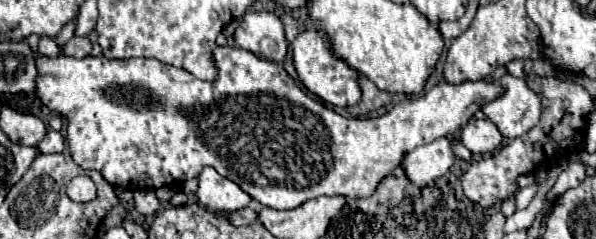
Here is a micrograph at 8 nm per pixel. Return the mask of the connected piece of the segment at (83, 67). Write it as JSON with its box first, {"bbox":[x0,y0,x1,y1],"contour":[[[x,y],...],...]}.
{"bbox":[26,36,504,210],"contour":[[[36,36],[26,38],[26,44],[32,48],[32,54],[36,58],[36,96],[42,100],[42,104],[46,104],[52,112],[62,114],[68,120],[68,146],[70,146],[70,154],[76,160],[76,164],[80,164],[84,170],[98,170],[112,186],[118,188],[160,188],[164,184],[174,184],[174,182],[184,182],[188,178],[196,178],[204,166],[212,166],[218,174],[222,174],[224,178],[230,178],[232,182],[236,182],[244,192],[248,192],[254,200],[258,200],[262,206],[274,208],[274,210],[292,210],[300,204],[304,204],[310,198],[316,196],[348,196],[350,200],[356,198],[364,198],[370,196],[378,184],[394,170],[402,164],[404,154],[412,152],[414,148],[422,146],[422,144],[430,144],[436,138],[442,136],[450,136],[454,132],[460,130],[462,124],[468,124],[468,120],[486,104],[496,100],[498,96],[504,94],[504,88],[494,80],[494,78],[484,78],[484,80],[466,80],[460,84],[450,84],[450,82],[440,82],[436,84],[432,90],[428,90],[422,96],[416,98],[408,98],[398,102],[392,110],[388,110],[386,114],[378,116],[378,118],[344,118],[340,114],[336,114],[332,108],[328,108],[326,104],[322,104],[320,100],[314,100],[310,96],[306,96],[296,82],[286,74],[282,64],[276,62],[268,62],[268,60],[260,60],[258,56],[252,56],[252,52],[242,50],[242,48],[216,48],[214,56],[218,62],[218,80],[214,82],[206,82],[206,80],[198,80],[196,76],[192,76],[188,70],[184,68],[176,68],[170,64],[162,64],[154,58],[128,58],[128,60],[118,60],[118,58],[96,58],[96,56],[88,56],[88,58],[72,58],[72,56],[42,56],[38,52],[38,44],[36,44]]]}

